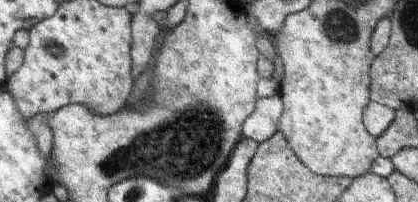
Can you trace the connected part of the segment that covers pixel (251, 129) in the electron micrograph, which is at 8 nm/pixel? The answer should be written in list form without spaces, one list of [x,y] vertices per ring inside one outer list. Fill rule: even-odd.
[[[280,94],[271,97],[254,97],[253,112],[243,122],[242,135],[258,144],[271,139],[272,135],[279,132],[279,124],[284,105]]]

